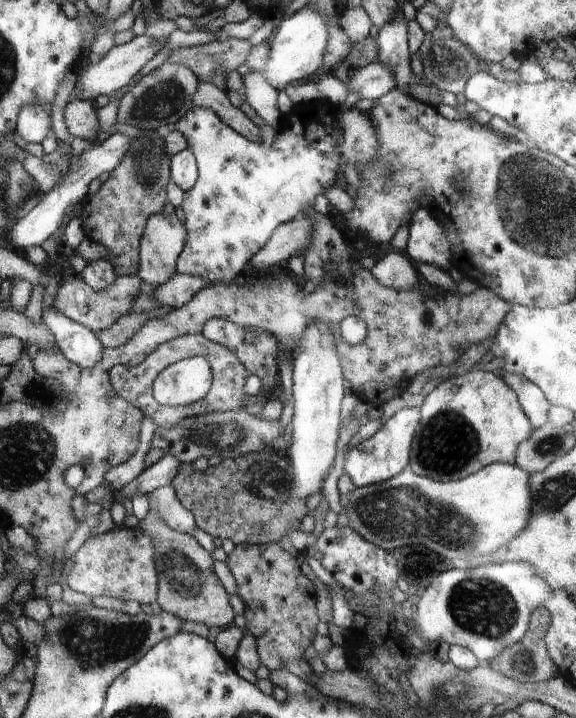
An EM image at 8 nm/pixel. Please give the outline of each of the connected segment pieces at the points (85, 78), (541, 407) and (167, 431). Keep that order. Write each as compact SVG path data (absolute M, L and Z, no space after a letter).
M135 36L122 45L114 45L104 56L96 62L96 64L88 65L85 72L80 72L78 76L78 82L71 93L71 97L76 97L80 100L96 100L97 96L106 95L113 96L114 94L119 94L121 90L124 90L126 86L132 82L132 80L139 76L139 71L151 58L154 58L164 46L167 46L166 42L154 42L154 38L146 36Z
M504 372L502 376L516 391L519 397L520 406L523 407L525 414L528 416L532 426L540 428L548 424L548 410L551 404L548 402L546 395L530 380L526 380L520 374L510 374Z
M231 410L208 412L208 414L186 418L174 428L157 426L151 446L166 450L168 455L174 455L174 458L180 460L183 465L190 464L199 457L212 458L214 454L236 458L246 452L262 450L266 444L270 444L270 448L274 448L274 450L280 450L280 453L286 454L290 448L290 440L292 440L291 424L284 428L279 419L268 421L262 416Z

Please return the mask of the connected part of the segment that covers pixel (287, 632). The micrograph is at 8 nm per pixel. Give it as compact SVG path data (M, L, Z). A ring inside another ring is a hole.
M276 543L256 545L236 545L225 562L236 581L236 592L244 604L243 615L246 618L246 628L256 639L257 651L261 664L268 670L280 670L286 667L290 660L302 658L304 650L316 638L316 588L314 584L304 578L296 560L292 560L290 553Z

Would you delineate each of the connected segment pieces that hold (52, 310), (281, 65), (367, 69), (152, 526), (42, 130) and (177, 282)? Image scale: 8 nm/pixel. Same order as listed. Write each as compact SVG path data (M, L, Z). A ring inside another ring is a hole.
M53 306L43 311L43 321L54 336L57 348L80 368L92 368L102 358L104 347L95 332Z
M304 6L284 19L268 41L268 58L264 60L262 74L266 82L277 91L284 90L290 82L293 85L311 80L324 70L324 52L326 52L331 32L327 20L312 6Z
M379 60L372 61L371 65L364 66L362 70L350 71L349 77L347 90L368 100L386 97L391 90L398 89L399 85L399 79L392 68Z
M149 510L148 516L138 525L143 532L152 536L154 544L154 564L156 564L156 576L158 576L157 602L164 612L170 612L180 620L193 620L202 622L209 628L228 627L232 624L234 610L230 606L230 598L226 589L218 578L214 580L212 570L212 556L198 546L192 535L182 534L168 528L160 514Z
M36 104L36 106L22 108L14 134L23 138L24 142L40 144L50 130L53 130L51 110L44 108L42 104Z
M176 274L171 280L158 286L155 294L152 294L152 298L156 300L158 306L164 304L175 309L190 302L191 298L194 297L199 290L202 290L206 284L208 283L199 276Z

